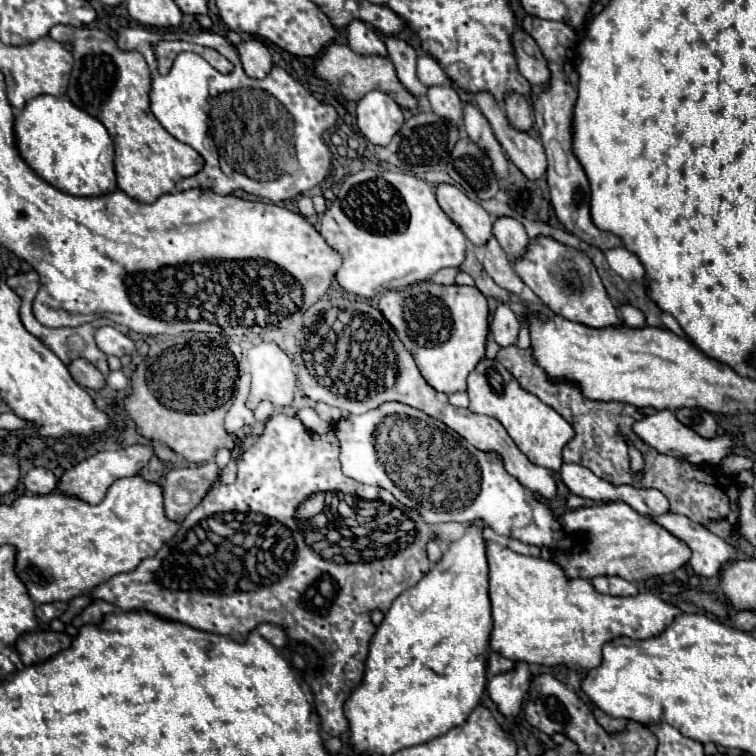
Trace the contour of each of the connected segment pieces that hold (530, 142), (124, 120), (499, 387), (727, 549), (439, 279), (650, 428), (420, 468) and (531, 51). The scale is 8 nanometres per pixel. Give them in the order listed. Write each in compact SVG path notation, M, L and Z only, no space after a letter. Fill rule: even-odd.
M478 93L476 97L476 105L480 107L480 111L486 115L486 119L492 125L492 131L498 139L498 143L504 147L506 155L510 157L510 161L530 179L536 181L546 173L546 153L540 141L536 141L534 137L530 137L528 133L522 131L514 131L504 115L502 105L486 93Z
M56 25L50 37L72 45L74 67L70 75L68 99L82 111L96 117L110 133L116 145L114 171L116 185L128 197L140 203L154 203L160 195L172 193L184 177L196 175L204 159L190 145L176 141L150 111L150 69L136 51L118 51L114 39L100 29L76 29Z
M482 359L476 369L468 377L468 389L466 389L470 403L468 409L472 413L494 417L502 423L502 427L508 431L516 447L534 463L540 467L546 467L550 471L560 471L562 467L562 447L574 437L574 429L562 415L558 415L552 407L546 407L536 395L530 395L528 391L522 391L518 383L514 383L514 377L496 361Z
M668 513L668 515L654 515L650 519L690 547L692 557L690 557L688 565L700 577L720 575L722 567L728 561L732 561L736 555L736 549L730 543L716 537L706 527L690 521L684 515Z
M442 269L436 275L432 275L430 279L426 279L428 283L438 283L438 285L452 285L454 277L456 277L456 269Z
M668 409L664 411L656 411L654 415L648 415L648 417L642 417L640 421L636 421L632 425L632 431L644 441L648 443L652 449L656 449L658 453L662 455L680 455L684 457L686 461L694 463L694 465L706 465L706 467L716 467L720 463L720 459L730 453L730 447L732 447L732 439L728 435L722 435L722 437L714 437L714 439L702 439L698 433L690 431L686 425L682 425L676 415Z
M386 401L362 415L344 415L334 425L334 433L340 441L340 463L346 477L390 491L402 505L418 511L428 525L482 521L494 533L522 543L576 549L576 541L564 533L548 505L536 501L508 475L498 455L478 451L420 409Z
M516 29L512 43L516 49L516 57L518 57L518 69L530 81L530 85L542 87L544 83L548 83L548 79L550 79L548 61L544 59L544 55L542 55L540 47L534 43L534 39L526 31Z

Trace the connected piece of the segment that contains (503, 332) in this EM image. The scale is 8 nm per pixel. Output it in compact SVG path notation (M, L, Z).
M500 303L500 307L496 309L496 315L494 315L494 321L490 325L492 339L500 347L508 347L508 345L516 343L518 331L520 331L520 319L506 303Z

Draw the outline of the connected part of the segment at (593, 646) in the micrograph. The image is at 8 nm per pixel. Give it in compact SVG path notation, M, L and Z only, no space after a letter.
M486 539L486 557L490 565L490 603L494 627L490 633L490 649L510 661L526 661L532 665L574 665L578 669L594 669L602 661L602 645L620 635L632 639L648 639L660 635L680 613L678 607L662 601L650 591L634 597L612 597L598 593L588 579L566 579L560 565L540 557L528 557L510 551Z

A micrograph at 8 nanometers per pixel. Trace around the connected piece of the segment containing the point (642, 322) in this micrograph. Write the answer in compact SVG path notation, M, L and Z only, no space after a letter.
M620 305L618 311L620 311L626 327L630 327L630 329L646 327L646 317L644 317L644 313L638 307L634 307L634 305Z

